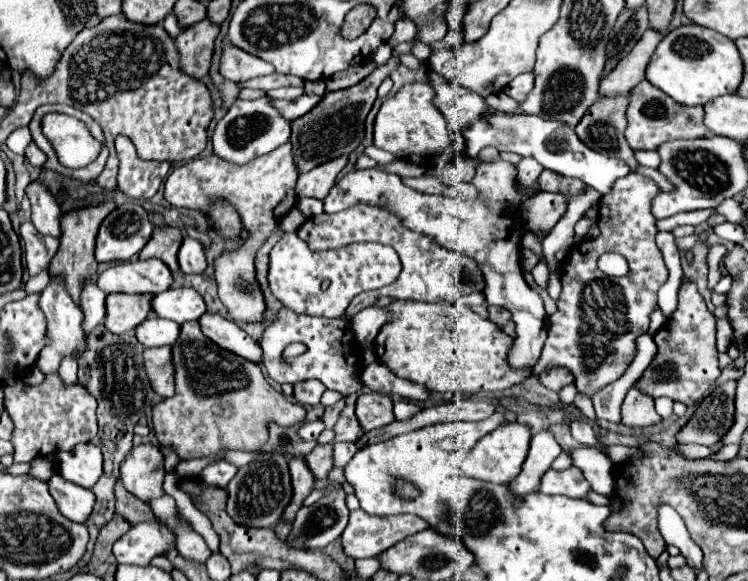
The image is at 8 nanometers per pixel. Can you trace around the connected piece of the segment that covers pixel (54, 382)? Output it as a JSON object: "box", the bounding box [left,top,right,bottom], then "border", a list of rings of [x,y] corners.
{"box":[2,370,98,462],"border":[[[8,370],[2,388],[4,408],[14,422],[12,444],[16,462],[30,462],[38,456],[74,448],[78,442],[90,442],[98,434],[96,400],[80,382],[64,384],[58,373],[54,373],[46,376],[42,384],[30,388],[24,384],[24,380]]]}

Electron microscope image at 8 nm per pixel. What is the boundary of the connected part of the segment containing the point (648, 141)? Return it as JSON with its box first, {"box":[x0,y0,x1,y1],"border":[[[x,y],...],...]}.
{"box":[626,80,708,150],"border":[[[642,80],[630,92],[630,102],[626,108],[626,118],[628,118],[626,140],[632,150],[638,150],[638,148],[656,150],[662,142],[668,142],[674,138],[700,138],[708,134],[708,130],[702,124],[702,116],[704,116],[702,106],[678,104],[670,96],[654,88],[648,80]]]}

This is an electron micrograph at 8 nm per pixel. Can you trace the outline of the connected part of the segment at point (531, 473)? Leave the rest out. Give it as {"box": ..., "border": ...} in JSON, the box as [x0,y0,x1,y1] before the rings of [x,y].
{"box":[510,430,562,496],"border":[[[548,430],[534,434],[530,440],[530,452],[526,456],[526,462],[522,464],[522,472],[510,484],[510,490],[514,490],[516,496],[524,496],[530,490],[536,490],[540,486],[542,474],[550,470],[552,462],[560,454],[562,454],[562,446],[554,440],[554,436]]]}

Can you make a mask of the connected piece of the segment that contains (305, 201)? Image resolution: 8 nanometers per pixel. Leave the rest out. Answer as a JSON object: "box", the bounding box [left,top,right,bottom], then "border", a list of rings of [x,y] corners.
{"box":[296,198,322,216],"border":[[[298,198],[298,206],[296,206],[304,216],[316,216],[322,214],[322,202],[316,198]]]}

